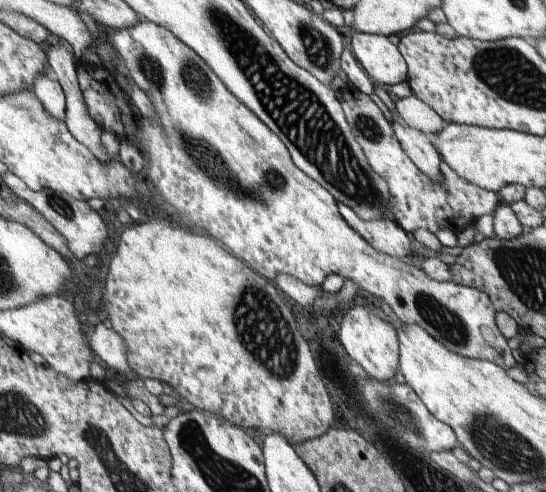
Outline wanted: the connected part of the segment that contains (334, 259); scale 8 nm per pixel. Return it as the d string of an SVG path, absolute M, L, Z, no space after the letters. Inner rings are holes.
M141 19L140 22L136 22L134 26L130 28L122 28L122 30L108 30L107 40L110 46L114 48L114 52L122 58L126 68L128 68L128 75L138 84L138 87L148 96L148 100L152 102L156 114L158 114L158 120L150 120L150 118L143 118L137 120L138 123L138 142L136 147L142 153L145 159L145 165L142 171L142 175L145 180L152 186L152 190L156 192L159 199L170 204L172 210L178 213L185 222L189 224L195 224L198 228L202 228L205 233L210 234L211 238L216 238L219 242L225 243L226 248L233 252L238 259L242 262L246 262L247 266L253 267L259 274L266 276L270 281L275 281L278 272L284 272L288 276L294 276L296 280L304 282L309 286L320 286L325 282L326 276L330 274L340 274L343 278L352 280L360 290L364 290L374 295L376 298L381 298L382 301L386 302L388 306L394 311L394 316L402 323L405 324L418 324L420 328L424 328L430 336L434 336L438 342L443 346L446 346L447 350L460 354L465 358L474 358L477 360L486 360L500 366L504 371L508 368L514 368L517 365L512 350L508 346L508 340L502 336L502 332L498 330L496 326L496 310L490 302L490 298L480 292L478 289L468 287L465 285L456 284L452 281L436 281L432 278L428 278L422 269L416 268L416 266L410 266L402 262L396 256L390 256L390 254L384 254L384 252L378 252L374 246L370 246L346 220L340 215L338 211L337 201L334 196L330 194L325 187L322 187L320 183L316 182L312 178L309 178L297 164L293 162L293 158L290 155L289 148L285 146L280 138L262 120L256 115L252 114L246 104L242 103L232 91L229 90L228 86L222 82L220 78L210 69L208 63L201 58L200 55L196 54L190 46L186 46L181 39L178 39L172 31L167 30L165 27L153 24L147 20Z

